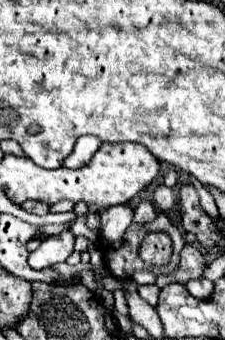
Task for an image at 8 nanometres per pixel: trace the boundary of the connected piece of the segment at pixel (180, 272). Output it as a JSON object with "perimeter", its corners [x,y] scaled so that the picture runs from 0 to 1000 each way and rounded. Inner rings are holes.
{"perimeter":[[[822,721],[800,744],[800,774],[764,806],[716,806],[689,835],[720,850],[760,832],[822,835],[849,821],[884,821],[911,791],[911,756],[867,721]]]}

